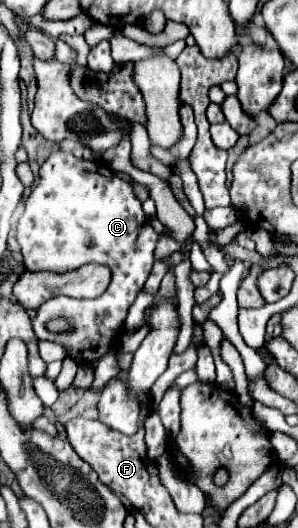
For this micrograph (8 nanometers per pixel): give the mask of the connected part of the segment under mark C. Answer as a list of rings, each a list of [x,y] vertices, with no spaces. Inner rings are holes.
[[[53,152],[39,172],[39,182],[35,190],[27,198],[27,206],[23,216],[17,222],[17,240],[21,244],[21,256],[27,270],[49,270],[55,274],[65,274],[71,270],[77,270],[89,262],[103,264],[111,270],[111,284],[109,288],[93,300],[79,300],[69,296],[55,296],[49,302],[45,302],[37,316],[33,318],[33,330],[39,340],[53,340],[67,348],[67,356],[77,360],[79,364],[97,364],[109,350],[115,348],[115,342],[119,338],[119,328],[125,322],[129,306],[135,302],[137,292],[145,286],[145,280],[153,268],[153,250],[157,244],[157,232],[149,226],[149,218],[145,216],[141,208],[141,200],[135,198],[133,186],[125,180],[121,180],[117,174],[113,174],[103,162],[89,162],[79,160],[73,154],[67,152]],[[55,318],[65,318],[73,332],[69,336],[55,336],[47,330],[47,322]]]

